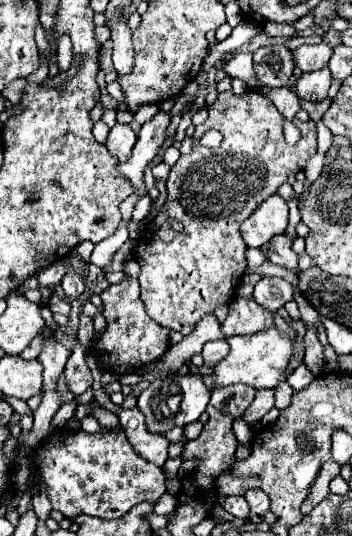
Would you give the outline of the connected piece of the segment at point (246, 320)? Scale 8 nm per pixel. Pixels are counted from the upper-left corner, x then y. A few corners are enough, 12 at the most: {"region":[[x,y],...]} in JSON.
{"region":[[234,298],[222,322],[226,336],[274,326],[254,298]]}

